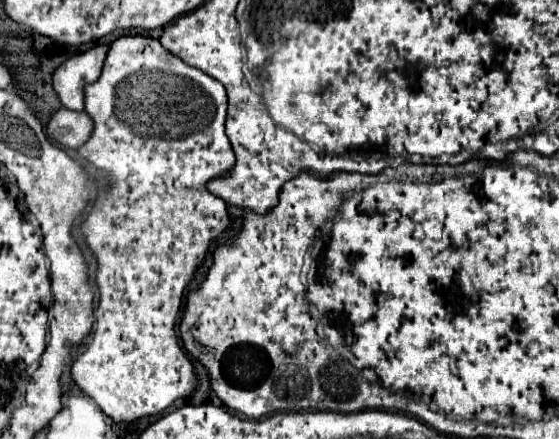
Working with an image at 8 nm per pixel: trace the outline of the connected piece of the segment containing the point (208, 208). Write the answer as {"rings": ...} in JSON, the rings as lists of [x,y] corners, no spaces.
{"rings":[[[120,37],[110,45],[100,79],[86,87],[86,113],[94,119],[94,135],[78,153],[96,173],[105,173],[108,184],[97,194],[83,225],[87,245],[98,258],[95,284],[100,288],[100,303],[94,339],[74,361],[72,379],[108,417],[134,421],[158,415],[178,397],[194,391],[194,369],[176,341],[174,321],[184,289],[208,253],[210,241],[228,227],[226,203],[206,189],[206,181],[222,175],[234,161],[224,133],[226,89],[170,55],[158,39]]]}

